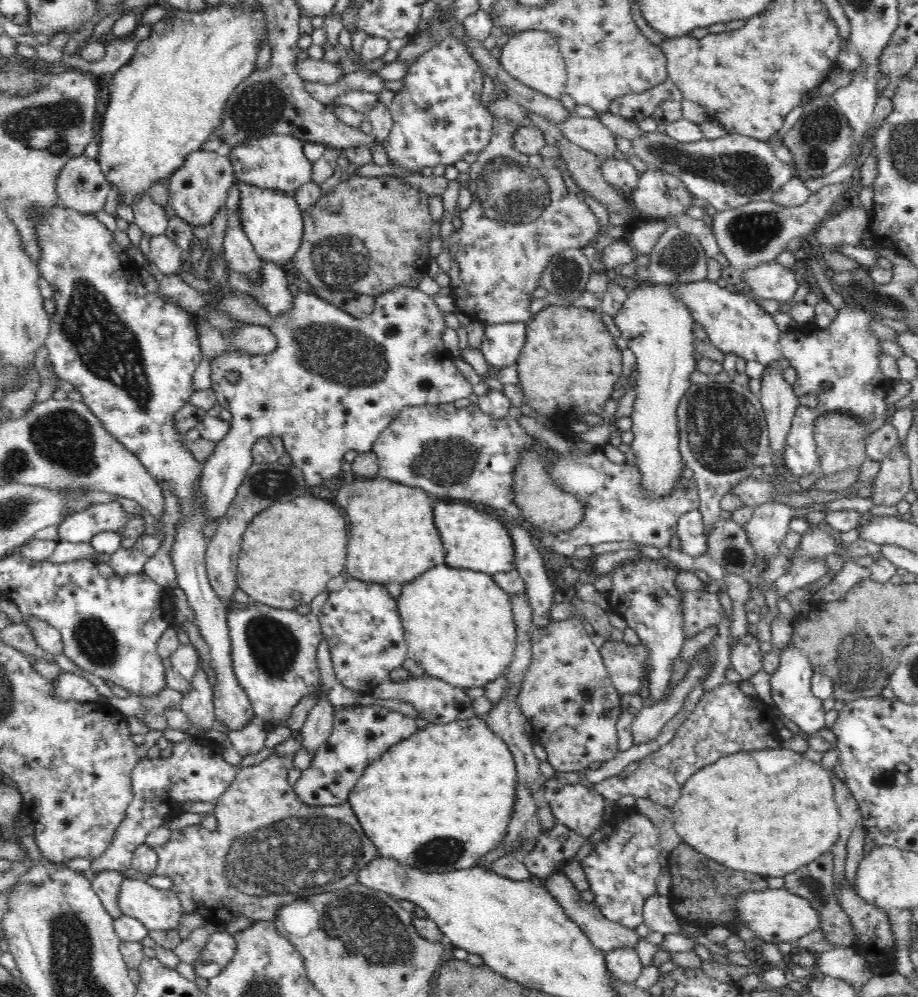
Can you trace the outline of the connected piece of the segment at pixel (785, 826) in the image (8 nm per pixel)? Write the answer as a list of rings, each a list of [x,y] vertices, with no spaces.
[[[778,747],[775,749],[742,751],[719,758],[714,764],[705,766],[696,774],[693,774],[681,788],[680,798],[671,808],[673,812],[673,826],[676,833],[682,838],[683,843],[694,848],[696,852],[732,870],[744,870],[744,872],[758,874],[759,876],[784,877],[798,868],[814,862],[826,852],[831,851],[832,846],[839,838],[840,812],[836,804],[835,790],[830,778],[830,772],[822,767],[822,763],[812,762],[805,754]]]

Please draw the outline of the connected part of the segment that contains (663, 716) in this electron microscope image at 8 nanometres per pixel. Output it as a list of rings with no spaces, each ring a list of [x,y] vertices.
[[[693,663],[687,677],[679,685],[669,690],[669,696],[665,701],[660,701],[653,706],[643,707],[633,718],[631,734],[633,744],[638,746],[654,740],[661,733],[662,727],[670,718],[676,716],[687,694],[690,694],[694,682],[704,676],[700,665]]]

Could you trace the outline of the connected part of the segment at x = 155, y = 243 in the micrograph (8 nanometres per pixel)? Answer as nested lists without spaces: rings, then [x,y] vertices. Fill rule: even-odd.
[[[165,234],[153,236],[147,240],[150,260],[154,262],[158,271],[163,275],[171,275],[178,272],[184,251],[172,242]]]

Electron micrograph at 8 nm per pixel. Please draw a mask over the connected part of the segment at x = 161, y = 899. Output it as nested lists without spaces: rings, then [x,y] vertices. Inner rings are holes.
[[[125,879],[118,902],[124,915],[137,918],[148,930],[177,931],[186,914],[172,890],[156,889],[141,880]]]

